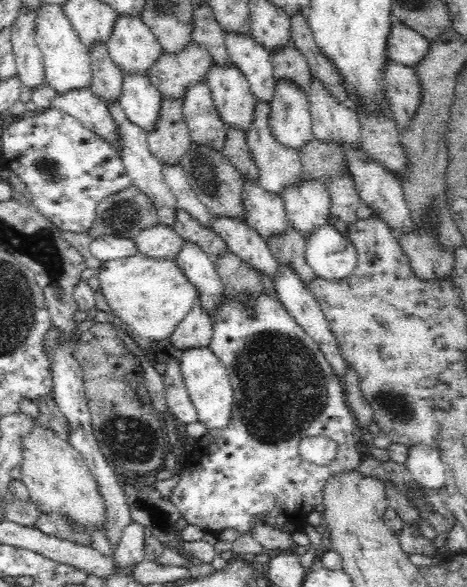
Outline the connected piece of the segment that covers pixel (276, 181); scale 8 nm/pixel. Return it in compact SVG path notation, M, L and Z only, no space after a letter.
M257 101L255 107L255 116L252 118L251 130L247 133L248 147L255 165L259 170L258 184L270 194L281 196L282 192L290 186L300 186L302 182L301 160L299 152L286 149L282 144L276 142L270 131L269 117L271 112L271 104L260 103Z

